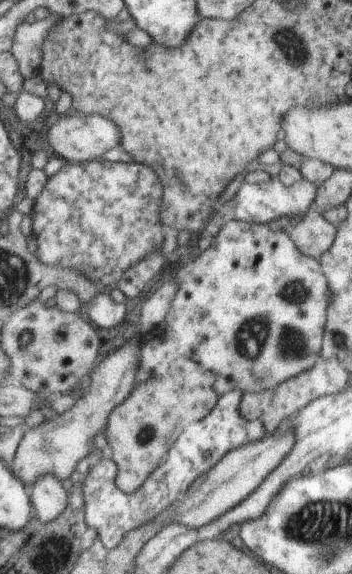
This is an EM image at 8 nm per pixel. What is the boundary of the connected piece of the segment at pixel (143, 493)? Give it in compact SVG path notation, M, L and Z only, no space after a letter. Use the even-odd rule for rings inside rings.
M238 389L224 394L202 422L189 424L190 428L184 432L184 436L180 436L168 456L136 492L125 493L117 487L117 464L110 455L106 454L95 466L90 467L80 483L84 494L85 524L96 528L97 538L104 548L115 549L135 528L150 523L178 500L194 479L216 466L227 452L265 438L268 427L259 420L246 420L240 414L242 396Z

